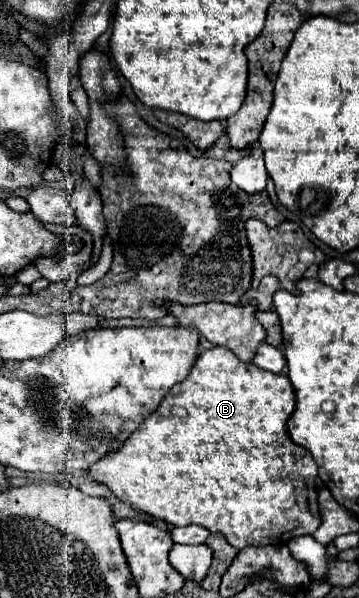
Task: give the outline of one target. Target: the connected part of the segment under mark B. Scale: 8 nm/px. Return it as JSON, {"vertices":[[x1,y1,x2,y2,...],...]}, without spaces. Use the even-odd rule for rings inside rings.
{"vertices":[[214,346,210,350,204,350,198,354,190,374,186,380,182,380,180,384,176,384,174,388,168,390,168,396,164,396,164,400,160,402,160,406,140,424,140,428,136,428,136,432,132,432,132,436,128,436,126,444,120,446,120,450,112,450,108,452,108,456,100,458,98,462,94,462,88,468,88,474,100,482,106,484,114,496,122,502,130,502,134,508,166,520,174,526,188,526,188,524,200,524,204,528,208,528,210,532,222,532,228,542,234,548,246,548,246,546,280,546,286,544,290,538,300,536,300,534,314,534,316,528,320,526,320,510,318,510,318,496,316,496,316,488,314,488,314,478,318,474,318,466,314,462,314,458,310,456,308,450,304,450,302,446,294,444,286,432,286,422,292,416,296,406,296,396,292,390,290,380,284,374,270,374,262,368,258,368,256,364,244,364,240,362,232,352,228,352,226,348]]}

